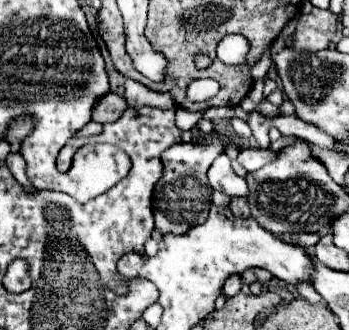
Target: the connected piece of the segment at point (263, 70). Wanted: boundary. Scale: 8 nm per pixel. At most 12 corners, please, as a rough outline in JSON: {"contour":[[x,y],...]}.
{"contour":[[271,53],[261,59],[251,67],[255,79],[265,77],[271,67]]}

